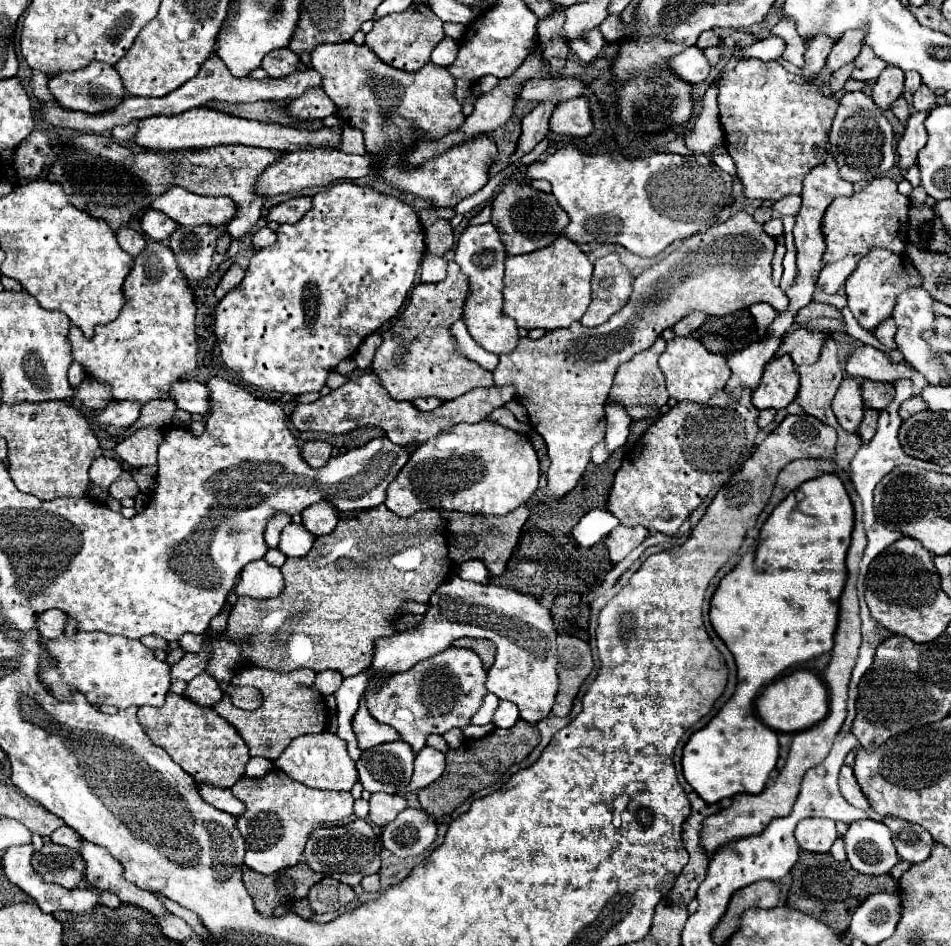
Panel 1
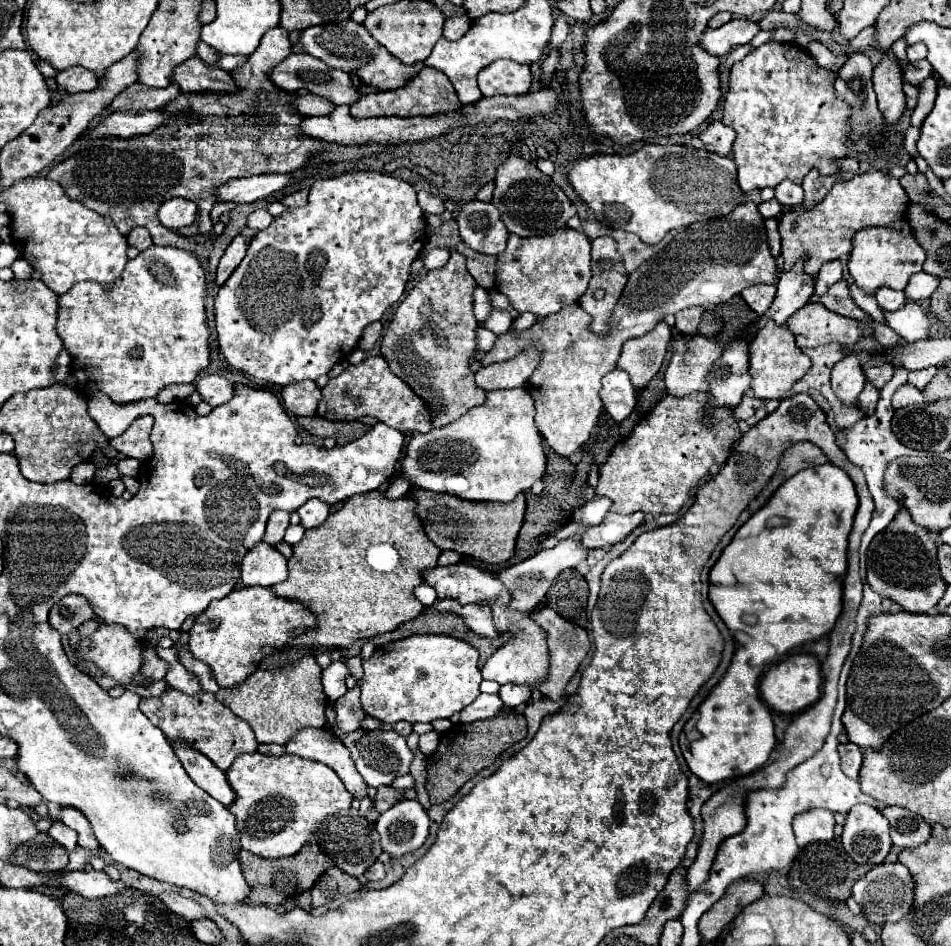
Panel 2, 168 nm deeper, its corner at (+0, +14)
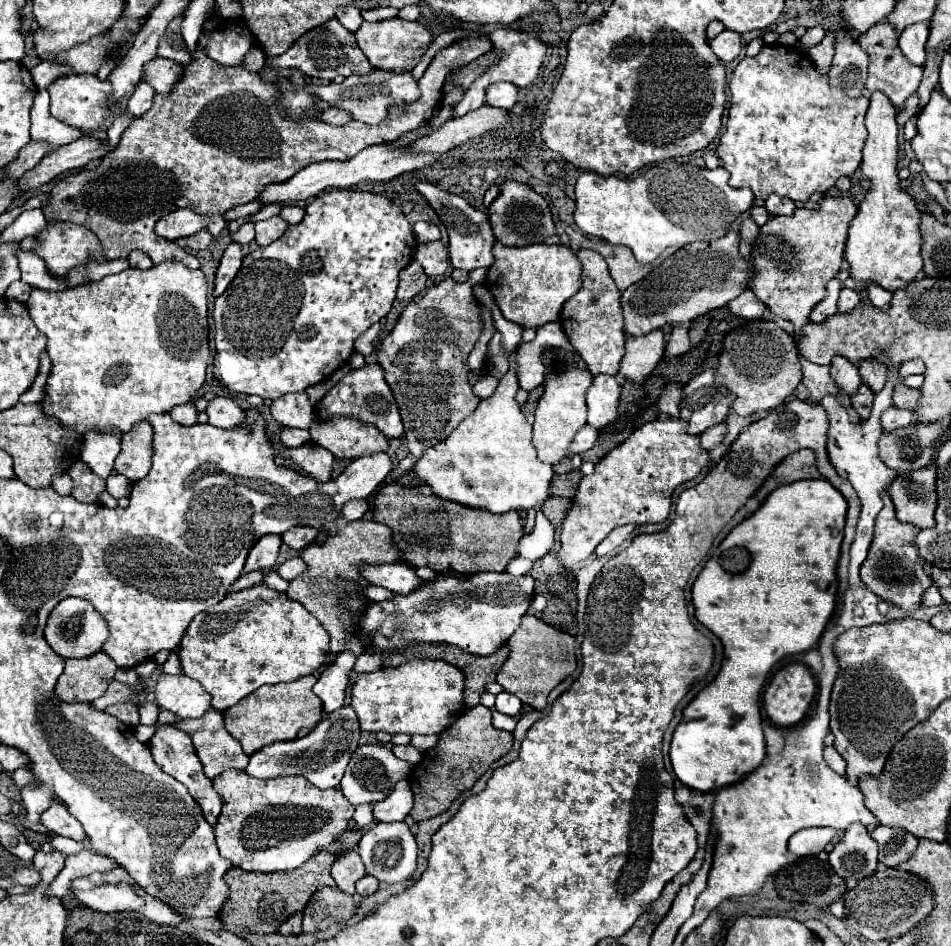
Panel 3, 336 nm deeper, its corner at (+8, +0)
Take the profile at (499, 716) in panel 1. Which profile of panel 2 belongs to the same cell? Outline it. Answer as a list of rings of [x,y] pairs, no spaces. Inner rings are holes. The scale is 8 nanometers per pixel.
[[[504,685],[500,689],[500,699],[504,701],[504,705],[508,707],[520,707],[524,705],[526,701],[530,701],[530,687],[524,687],[524,685]]]

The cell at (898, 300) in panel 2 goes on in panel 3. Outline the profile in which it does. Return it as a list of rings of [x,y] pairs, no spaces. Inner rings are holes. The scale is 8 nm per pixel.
[[[870,283],[866,291],[868,291],[870,303],[872,303],[874,307],[878,307],[880,311],[886,311],[886,309],[890,307],[890,299],[892,299],[892,295],[890,295],[886,289],[882,289],[882,287],[878,287],[878,285]]]

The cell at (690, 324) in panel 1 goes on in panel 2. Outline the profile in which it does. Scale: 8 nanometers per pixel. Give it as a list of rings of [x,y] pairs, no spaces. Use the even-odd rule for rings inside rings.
[[[688,307],[684,311],[678,311],[676,315],[676,329],[678,333],[682,335],[694,335],[696,333],[696,327],[700,323],[700,317],[702,317],[702,307]]]

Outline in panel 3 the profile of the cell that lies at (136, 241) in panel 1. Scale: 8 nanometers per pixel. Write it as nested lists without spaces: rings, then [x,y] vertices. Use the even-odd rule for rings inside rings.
[[[132,251],[128,255],[128,261],[130,261],[130,267],[138,267],[138,269],[148,269],[152,265],[150,257],[146,253],[142,253],[142,251]]]

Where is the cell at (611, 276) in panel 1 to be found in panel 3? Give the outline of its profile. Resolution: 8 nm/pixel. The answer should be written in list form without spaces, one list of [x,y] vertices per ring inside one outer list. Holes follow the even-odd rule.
[[[580,249],[578,259],[582,261],[582,289],[564,303],[560,325],[568,335],[572,347],[580,353],[586,367],[598,375],[618,375],[620,359],[624,355],[624,331],[622,331],[622,309],[620,309],[620,289],[608,273],[602,255],[590,249]]]

